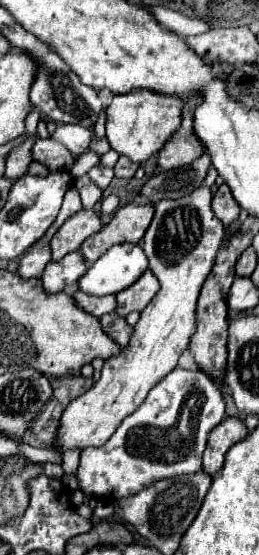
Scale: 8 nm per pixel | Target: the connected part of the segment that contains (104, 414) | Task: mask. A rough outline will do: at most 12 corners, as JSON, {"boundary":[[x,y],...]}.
{"boundary":[[211,190],[153,204],[161,288],[65,408],[59,454],[103,446],[177,366],[225,238]]}

